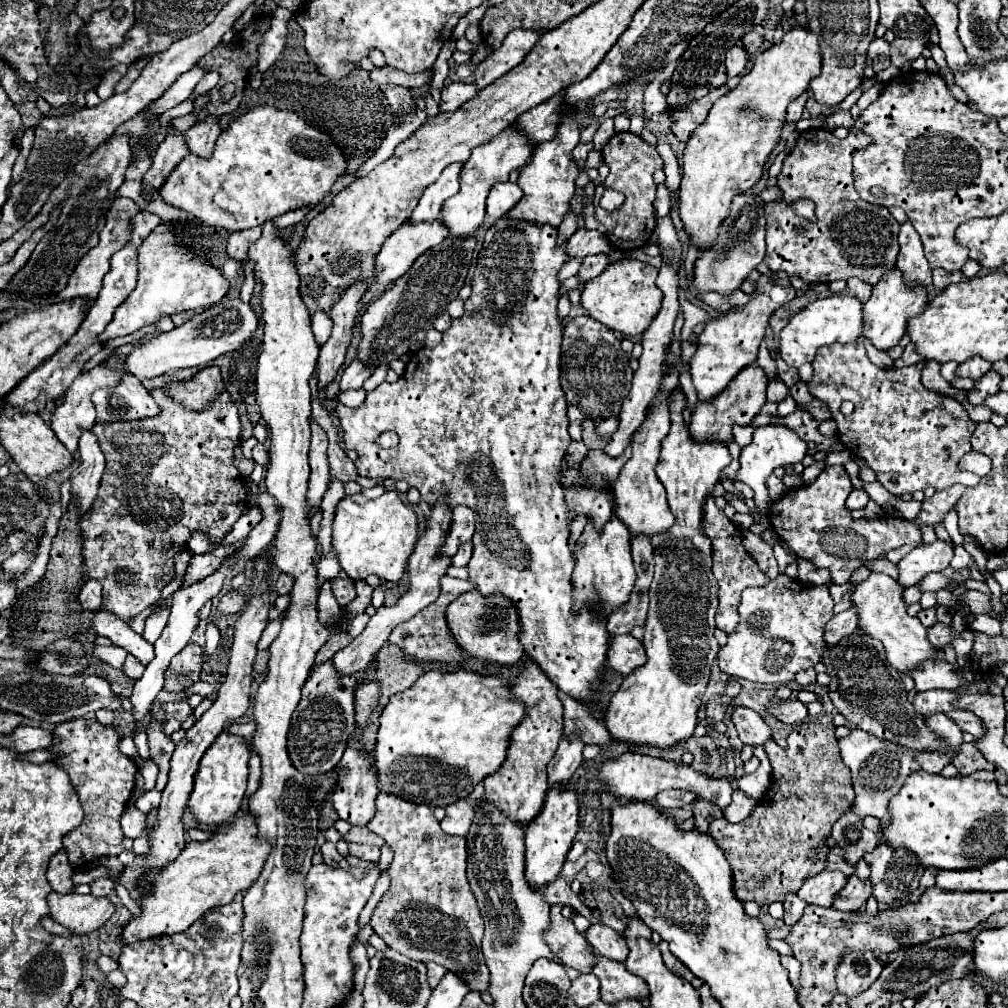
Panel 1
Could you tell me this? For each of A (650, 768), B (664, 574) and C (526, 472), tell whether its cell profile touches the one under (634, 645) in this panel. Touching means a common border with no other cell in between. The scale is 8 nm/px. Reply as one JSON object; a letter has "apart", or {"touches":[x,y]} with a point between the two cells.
{"A":"apart","B":{"touches":[643,664]},"C":{"touches":[607,650]}}

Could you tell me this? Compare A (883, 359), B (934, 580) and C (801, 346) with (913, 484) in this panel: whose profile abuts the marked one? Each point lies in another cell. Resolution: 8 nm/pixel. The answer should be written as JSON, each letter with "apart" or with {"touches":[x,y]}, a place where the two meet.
{"A":{"touches":[872,361]},"B":"apart","C":{"touches":[833,343]}}

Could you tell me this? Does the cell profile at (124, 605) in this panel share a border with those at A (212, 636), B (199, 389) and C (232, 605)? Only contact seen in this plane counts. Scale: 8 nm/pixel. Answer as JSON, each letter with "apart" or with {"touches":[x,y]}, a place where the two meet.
{"A":"apart","B":{"touches":[190,409]},"C":"apart"}

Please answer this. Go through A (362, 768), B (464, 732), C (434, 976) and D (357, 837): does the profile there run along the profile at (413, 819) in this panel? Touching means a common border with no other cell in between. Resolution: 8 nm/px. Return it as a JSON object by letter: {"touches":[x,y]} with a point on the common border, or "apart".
{"A":{"touches":[374,809]},"B":{"touches":[406,799]},"C":{"touches":[437,963]},"D":{"touches":[375,833]}}

